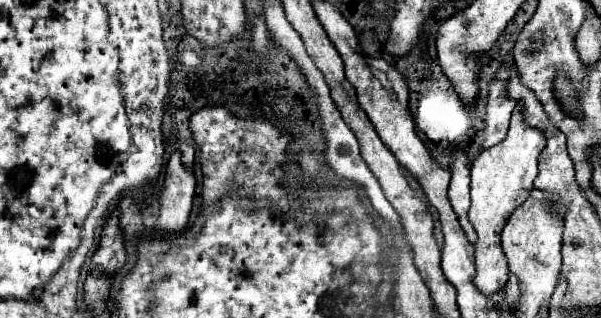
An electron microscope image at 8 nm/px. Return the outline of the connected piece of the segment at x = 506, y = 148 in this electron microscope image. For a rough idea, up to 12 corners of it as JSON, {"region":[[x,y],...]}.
{"region":[[516,105],[504,141],[470,171],[476,287],[508,281],[500,231],[532,191],[540,129]]}

